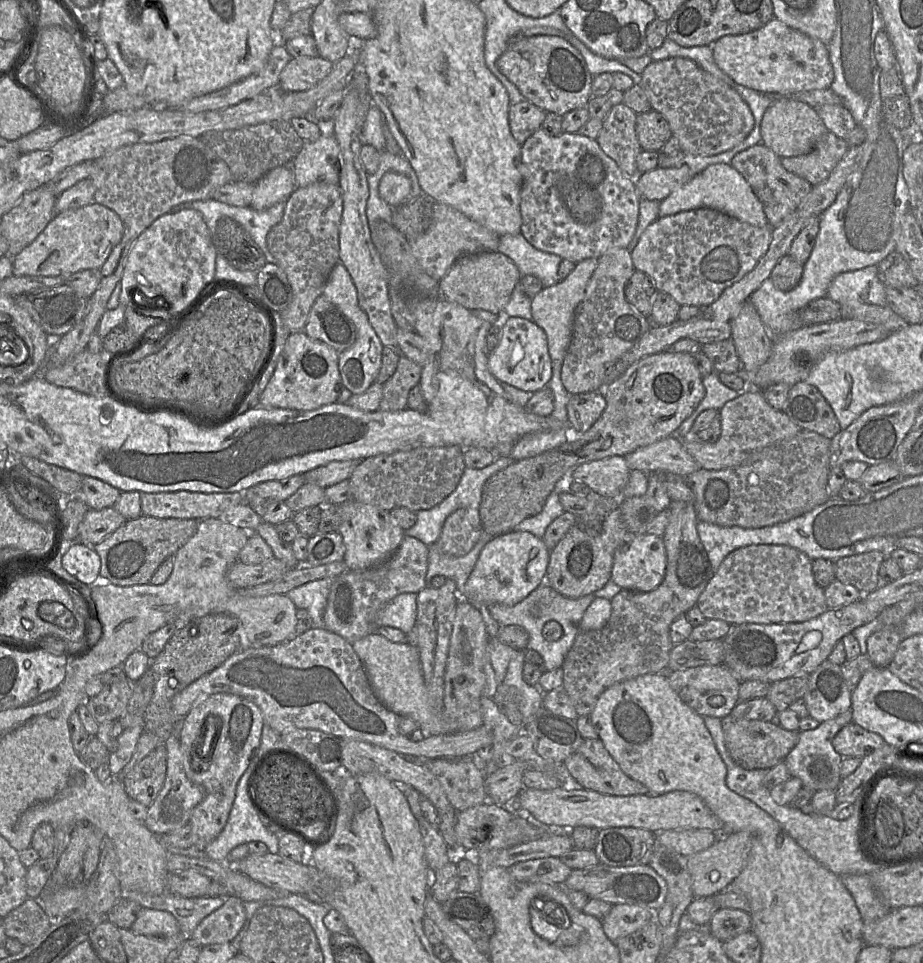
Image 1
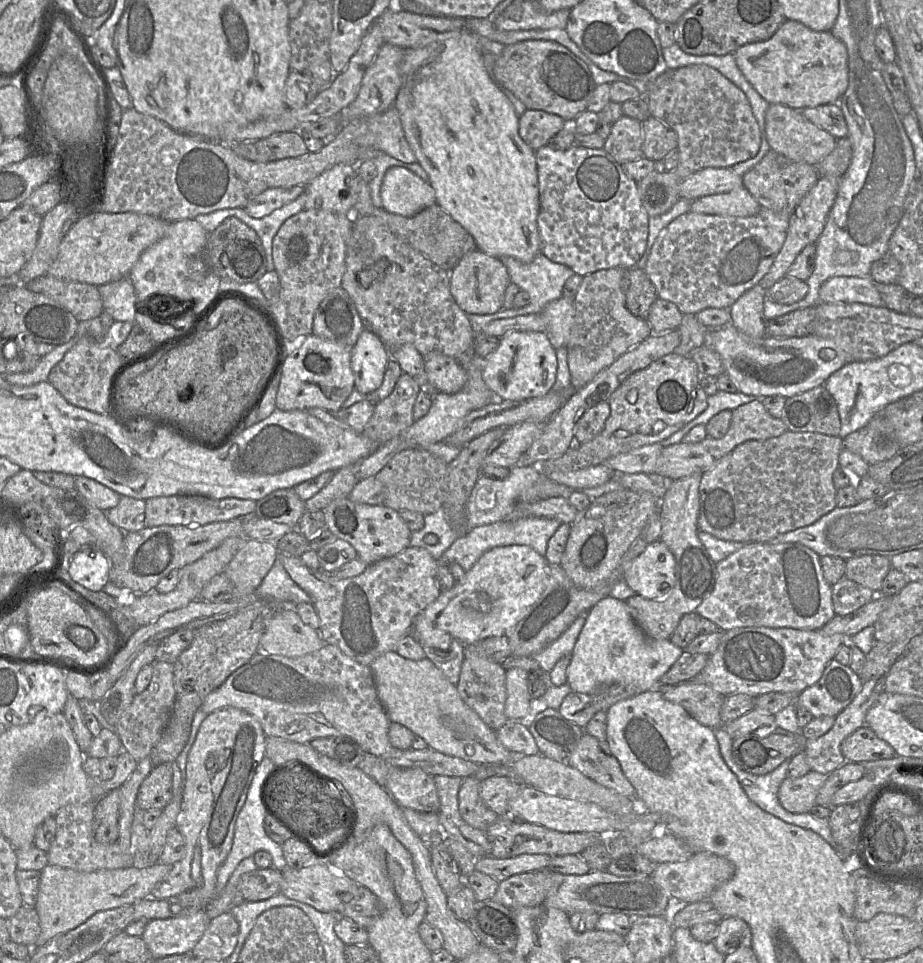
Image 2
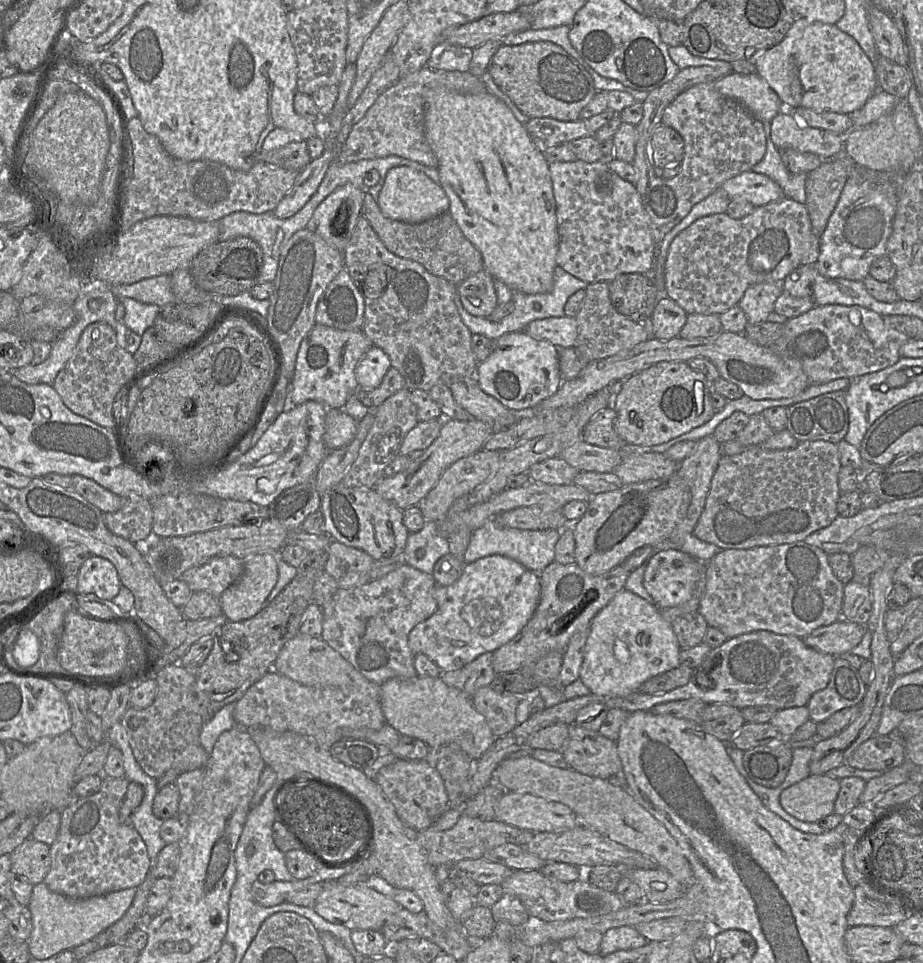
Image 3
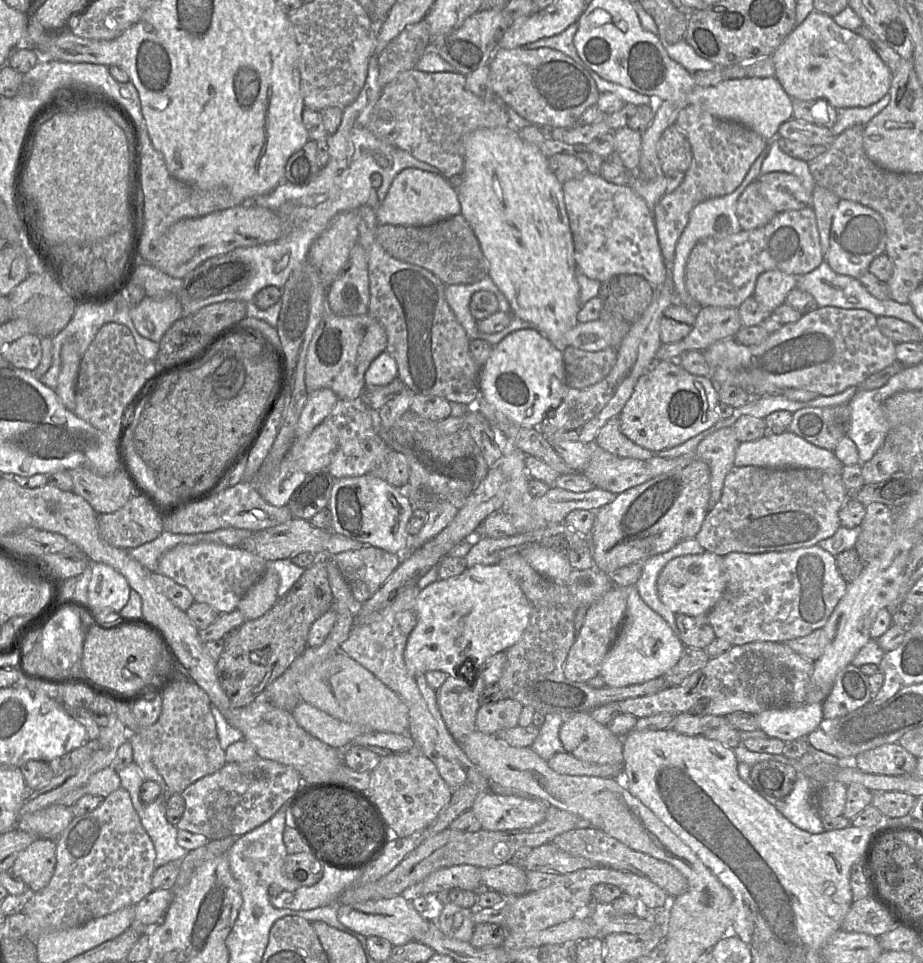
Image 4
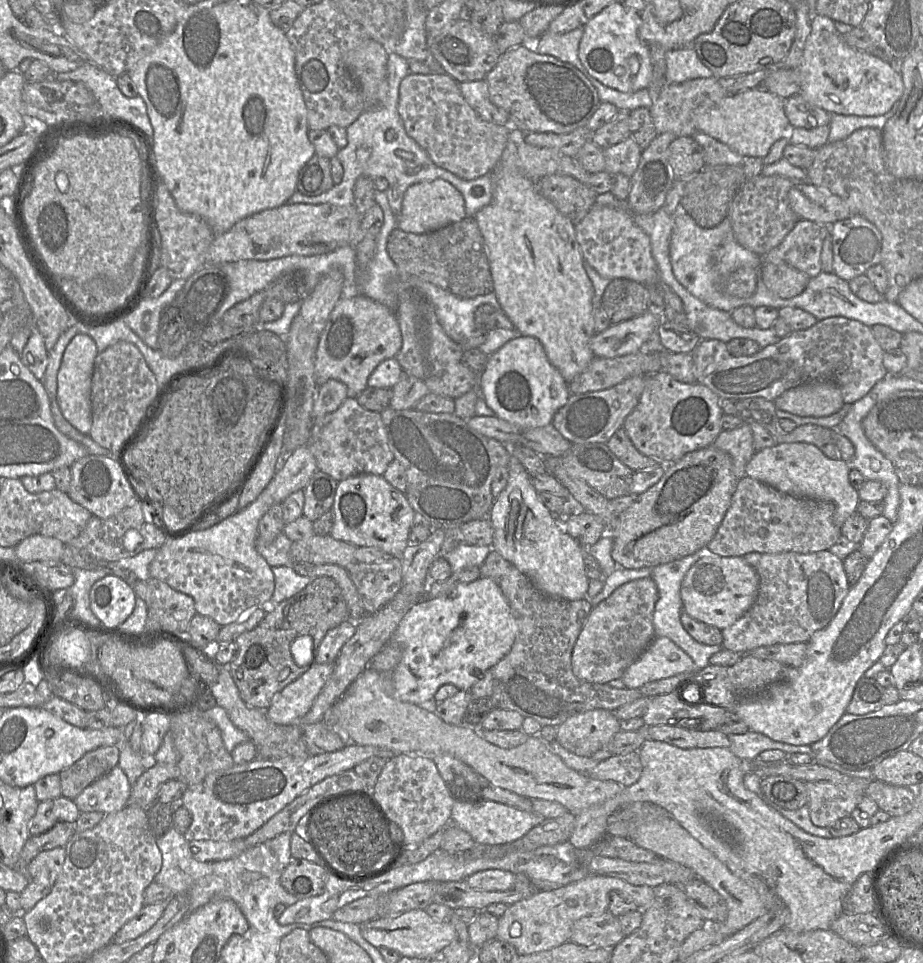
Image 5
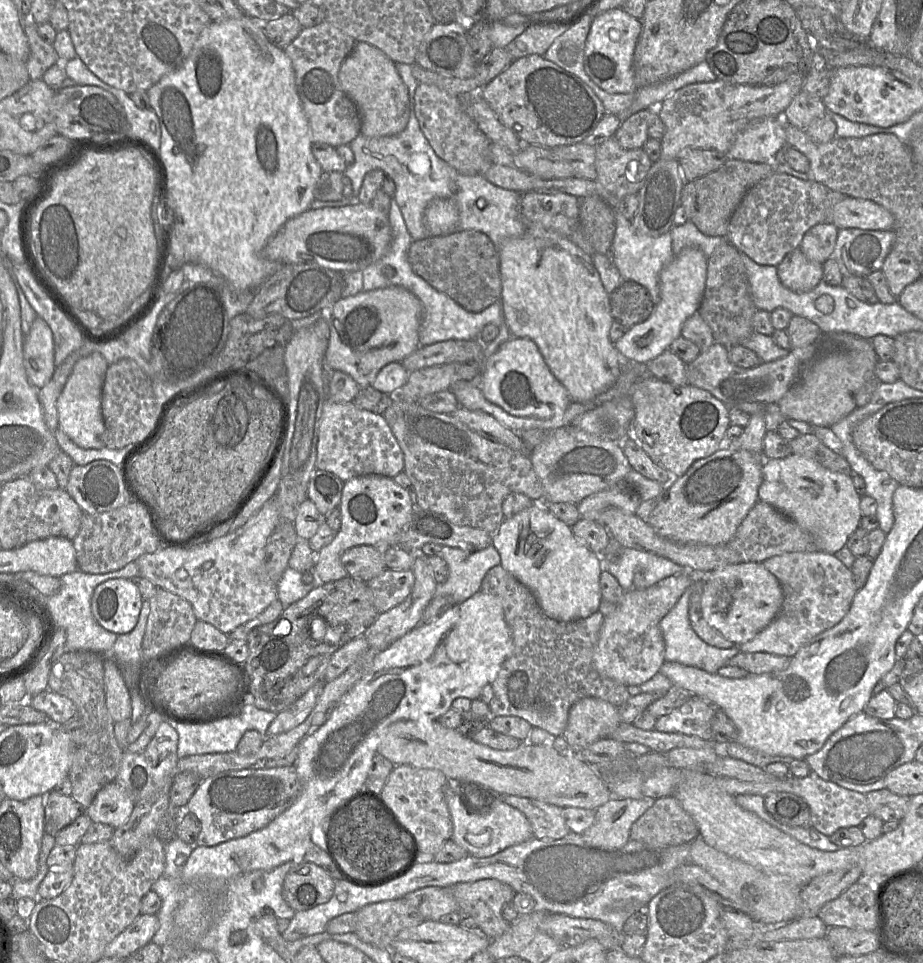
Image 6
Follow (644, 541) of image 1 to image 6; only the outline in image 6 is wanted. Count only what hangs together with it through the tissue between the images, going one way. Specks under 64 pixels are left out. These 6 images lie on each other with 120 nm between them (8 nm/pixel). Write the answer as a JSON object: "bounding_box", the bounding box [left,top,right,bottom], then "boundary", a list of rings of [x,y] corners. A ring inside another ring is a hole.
{"bounding_box":[701,563,783,646],"boundary":[[[761,563],[730,564],[702,575],[701,610],[707,623],[736,646],[751,640],[778,614],[783,591],[777,578]]]}

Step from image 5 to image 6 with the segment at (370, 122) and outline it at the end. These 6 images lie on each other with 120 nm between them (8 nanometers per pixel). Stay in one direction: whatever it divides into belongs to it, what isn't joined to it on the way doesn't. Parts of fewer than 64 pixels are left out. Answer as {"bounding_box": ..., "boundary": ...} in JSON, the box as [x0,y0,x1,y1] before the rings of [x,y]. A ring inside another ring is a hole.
{"bounding_box":[310,63,526,248],"boundary":[[[395,63],[396,71],[408,90],[410,100],[410,118],[406,128],[397,135],[368,137],[357,135],[348,145],[354,155],[352,164],[347,165],[343,174],[351,181],[352,193],[355,196],[343,197],[337,201],[314,200],[310,209],[342,207],[359,203],[357,195],[366,173],[381,170],[386,177],[393,180],[396,201],[412,242],[429,237],[424,223],[424,211],[433,199],[450,199],[458,208],[459,221],[457,230],[474,230],[488,236],[498,248],[505,241],[520,237],[526,231],[520,213],[520,193],[498,187],[489,182],[482,174],[467,175],[458,172],[444,160],[439,158],[419,127],[413,109],[413,97],[418,86],[412,74],[412,65]]]}

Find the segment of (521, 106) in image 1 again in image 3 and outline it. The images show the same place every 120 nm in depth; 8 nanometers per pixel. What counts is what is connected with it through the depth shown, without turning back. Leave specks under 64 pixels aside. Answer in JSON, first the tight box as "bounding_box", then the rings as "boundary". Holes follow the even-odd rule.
{"bounding_box":[525,118,591,153],"boundary":[[[532,118],[525,124],[525,129],[533,144],[542,153],[559,144],[591,135],[581,119],[565,122],[552,118]]]}

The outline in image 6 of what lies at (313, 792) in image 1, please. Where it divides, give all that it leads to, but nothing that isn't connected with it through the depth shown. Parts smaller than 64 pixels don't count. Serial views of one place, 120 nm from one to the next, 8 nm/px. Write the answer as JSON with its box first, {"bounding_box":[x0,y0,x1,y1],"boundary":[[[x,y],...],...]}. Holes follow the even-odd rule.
{"bounding_box":[325,795,413,881],"boundary":[[[356,795],[342,805],[330,821],[325,821],[325,833],[332,850],[343,869],[350,875],[366,881],[379,881],[397,874],[413,861],[413,850],[385,809],[373,798]]]}

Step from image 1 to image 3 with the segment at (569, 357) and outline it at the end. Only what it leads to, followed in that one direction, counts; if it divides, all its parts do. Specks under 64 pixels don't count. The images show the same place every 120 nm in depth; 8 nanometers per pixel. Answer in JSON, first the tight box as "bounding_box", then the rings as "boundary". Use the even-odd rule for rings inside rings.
{"bounding_box":[574,282,651,363],"boundary":[[[608,282],[588,284],[585,291],[585,299],[575,317],[578,336],[574,348],[589,363],[606,359],[621,351],[631,349],[651,337],[647,324],[633,321],[617,312],[610,299]]]}

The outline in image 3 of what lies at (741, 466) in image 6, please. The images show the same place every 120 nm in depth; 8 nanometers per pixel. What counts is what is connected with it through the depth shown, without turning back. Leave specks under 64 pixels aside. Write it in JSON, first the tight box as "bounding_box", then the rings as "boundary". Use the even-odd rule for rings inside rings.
{"bounding_box":[572,474,690,576],"boundary":[[[677,474],[595,494],[584,516],[572,525],[576,564],[586,573],[598,576],[623,564],[641,547],[660,546],[684,519],[690,502],[690,489]]]}

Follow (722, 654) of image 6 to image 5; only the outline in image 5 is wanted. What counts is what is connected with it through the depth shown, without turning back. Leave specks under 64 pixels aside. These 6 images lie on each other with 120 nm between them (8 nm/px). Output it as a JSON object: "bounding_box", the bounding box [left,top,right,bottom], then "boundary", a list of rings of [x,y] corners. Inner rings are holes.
{"bounding_box":[651,550,723,670],"boundary":[[[702,550],[692,555],[651,568],[651,578],[656,583],[659,594],[653,614],[653,624],[656,636],[670,639],[693,660],[696,668],[699,670],[708,666],[711,656],[723,649],[721,645],[704,645],[697,642],[689,635],[681,623],[681,614],[683,612],[680,594],[681,585],[688,570],[701,556],[703,556],[703,554],[704,551]]]}

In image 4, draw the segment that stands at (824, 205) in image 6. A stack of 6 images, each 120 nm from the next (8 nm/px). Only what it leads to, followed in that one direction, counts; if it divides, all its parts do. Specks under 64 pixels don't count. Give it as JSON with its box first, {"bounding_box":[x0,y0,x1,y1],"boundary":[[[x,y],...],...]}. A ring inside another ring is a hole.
{"bounding_box":[736,178,776,230],"boundary":[[[758,178],[745,189],[737,201],[736,216],[742,230],[762,227],[776,214],[773,205],[760,193]]]}

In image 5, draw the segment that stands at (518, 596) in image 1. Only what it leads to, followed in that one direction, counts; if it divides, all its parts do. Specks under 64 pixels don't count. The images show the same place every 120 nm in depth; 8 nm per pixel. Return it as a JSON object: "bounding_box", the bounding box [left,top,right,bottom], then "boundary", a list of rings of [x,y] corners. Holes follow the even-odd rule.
{"bounding_box":[348,577,518,712],"boundary":[[[480,577],[470,583],[459,583],[446,596],[417,601],[400,621],[391,641],[402,649],[402,657],[390,675],[367,668],[349,687],[348,695],[359,697],[360,704],[381,702],[394,696],[435,712],[435,694],[444,684],[453,684],[459,690],[470,691],[481,675],[493,668],[511,650],[518,633],[517,622],[498,584],[491,578]]]}

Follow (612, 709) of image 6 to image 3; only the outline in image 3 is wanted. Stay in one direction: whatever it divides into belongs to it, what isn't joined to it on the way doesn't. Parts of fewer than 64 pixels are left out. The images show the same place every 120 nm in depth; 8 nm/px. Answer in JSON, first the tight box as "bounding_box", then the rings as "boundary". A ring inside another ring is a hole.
{"bounding_box":[563,725,627,788],"boundary":[[[571,725],[569,743],[563,755],[572,770],[627,788],[616,741],[606,738],[598,731]]]}

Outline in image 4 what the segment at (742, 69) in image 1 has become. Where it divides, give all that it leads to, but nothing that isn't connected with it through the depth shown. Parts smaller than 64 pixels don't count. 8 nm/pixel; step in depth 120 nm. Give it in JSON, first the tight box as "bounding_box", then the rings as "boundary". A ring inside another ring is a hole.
{"bounding_box":[771,11,893,109],"boundary":[[[813,11],[795,26],[791,34],[771,55],[775,78],[794,100],[825,100],[835,109],[868,107],[888,94],[893,73],[870,44],[854,31],[838,26],[832,17]]]}

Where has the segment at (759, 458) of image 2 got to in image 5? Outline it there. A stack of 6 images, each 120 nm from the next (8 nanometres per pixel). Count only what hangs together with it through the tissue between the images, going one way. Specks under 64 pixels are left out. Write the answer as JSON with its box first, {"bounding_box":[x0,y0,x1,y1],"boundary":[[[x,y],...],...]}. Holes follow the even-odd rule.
{"bounding_box":[703,476,841,557],"boundary":[[[745,476],[738,481],[730,507],[703,551],[723,557],[743,557],[748,553],[808,554],[829,550],[841,537],[834,513],[832,502],[794,497]]]}

